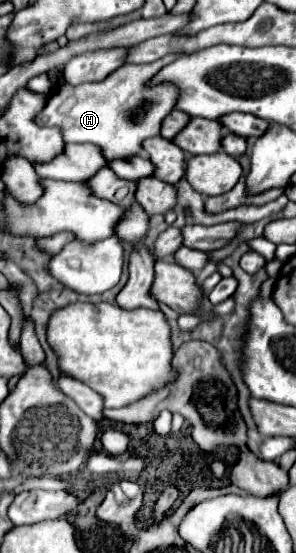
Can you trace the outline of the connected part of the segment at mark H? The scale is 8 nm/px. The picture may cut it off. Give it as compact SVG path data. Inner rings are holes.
M170 55L168 59L146 65L128 63L98 83L64 85L60 87L62 93L52 95L46 107L36 115L36 125L58 127L66 143L92 143L100 147L106 159L138 155L140 143L148 137L156 137L162 119L176 107L176 91L172 91L172 87L146 87L146 81L164 67L164 63L176 57L180 55Z

